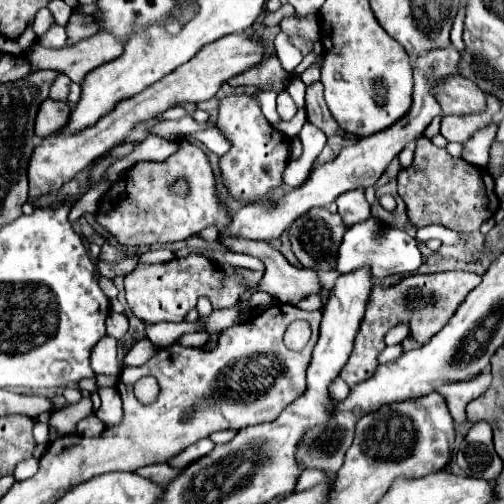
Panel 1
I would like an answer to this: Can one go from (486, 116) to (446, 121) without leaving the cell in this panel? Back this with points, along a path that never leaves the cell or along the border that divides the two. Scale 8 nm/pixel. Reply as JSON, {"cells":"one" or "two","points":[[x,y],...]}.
{"cells":"one","points":[[467,127]]}

